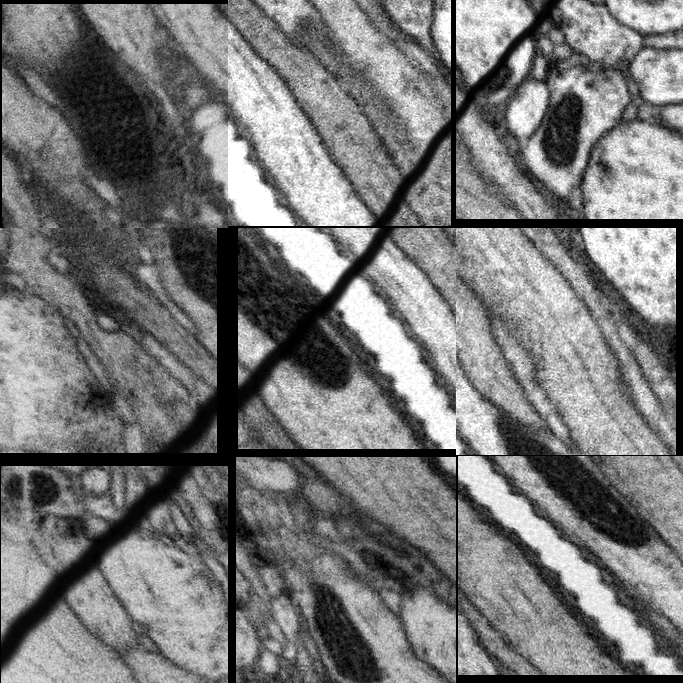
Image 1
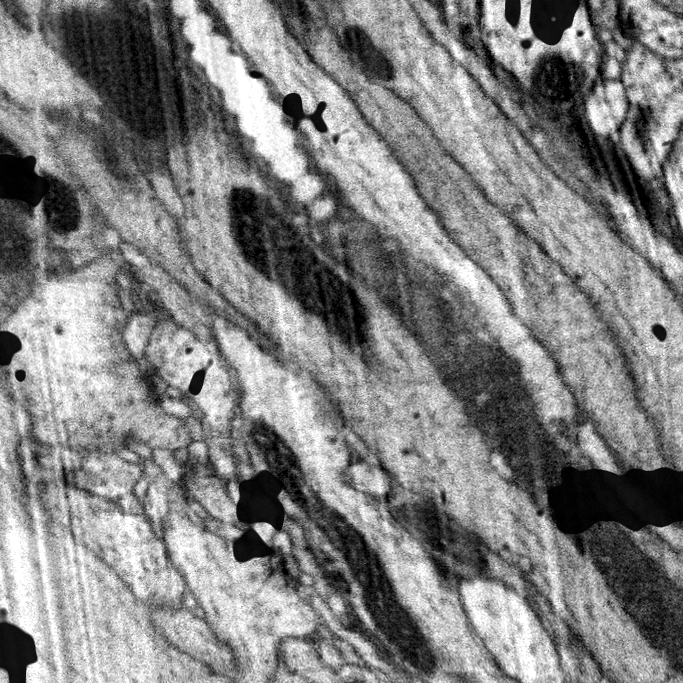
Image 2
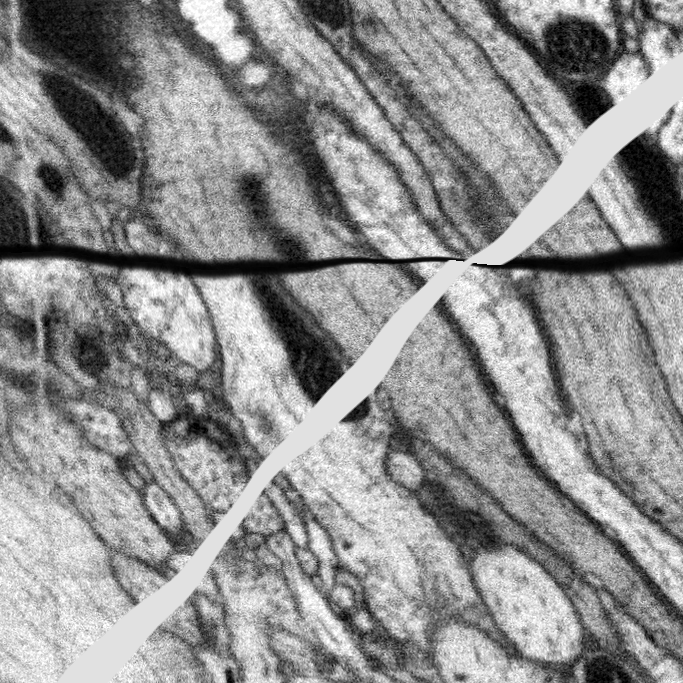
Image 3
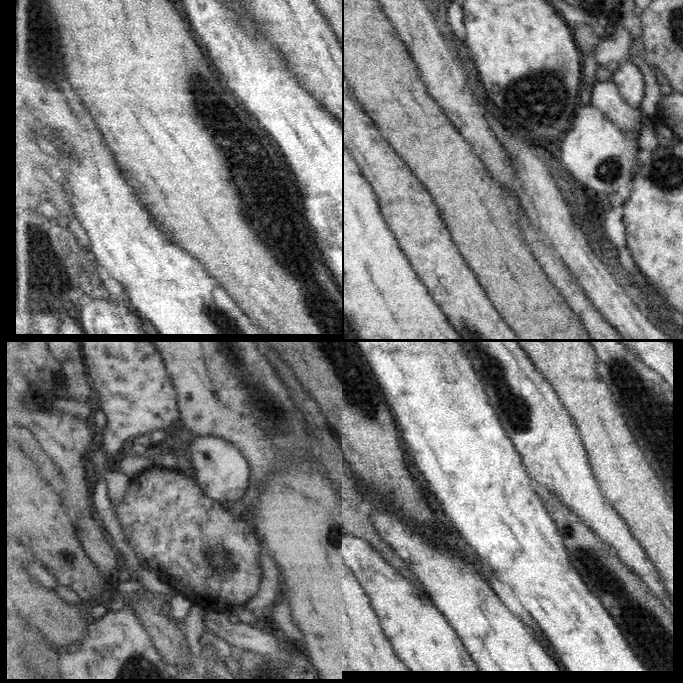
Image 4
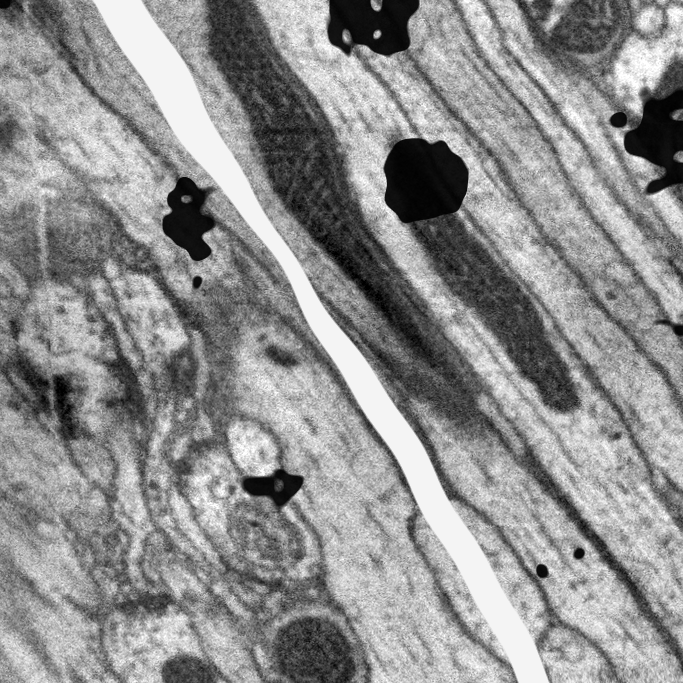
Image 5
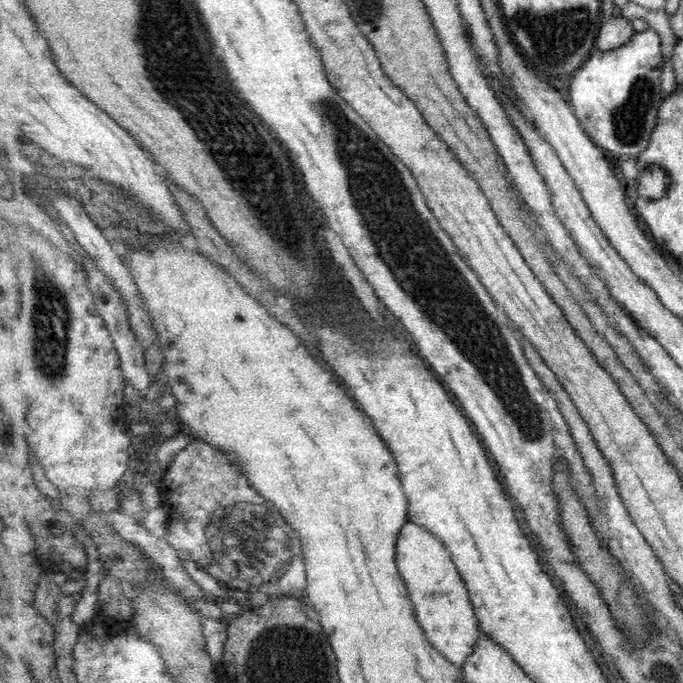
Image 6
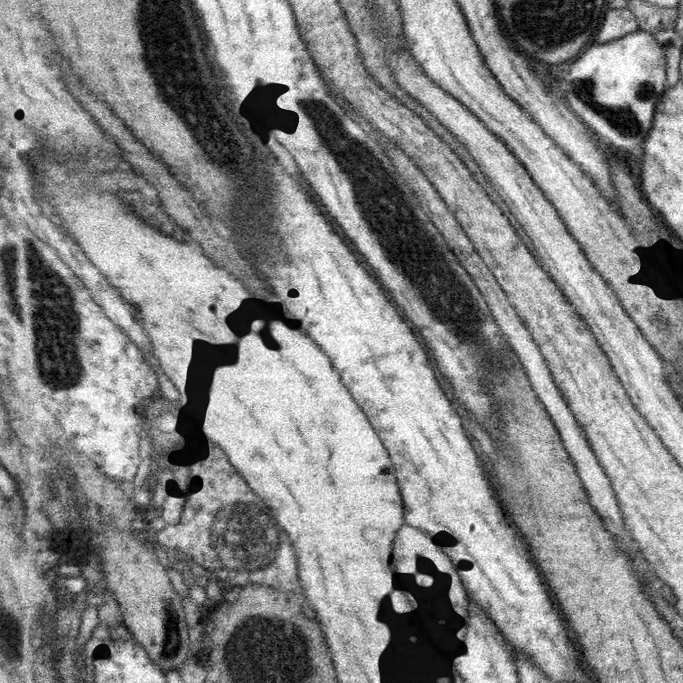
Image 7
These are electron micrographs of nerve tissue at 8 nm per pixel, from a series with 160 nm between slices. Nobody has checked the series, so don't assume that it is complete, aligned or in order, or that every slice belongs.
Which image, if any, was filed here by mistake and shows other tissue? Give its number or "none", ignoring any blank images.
none

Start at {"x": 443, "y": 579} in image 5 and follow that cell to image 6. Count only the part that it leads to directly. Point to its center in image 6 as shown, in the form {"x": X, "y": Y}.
{"x": 444, "y": 606}

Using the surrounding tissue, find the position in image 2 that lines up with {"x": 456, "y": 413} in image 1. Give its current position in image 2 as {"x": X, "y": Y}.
{"x": 543, "y": 420}

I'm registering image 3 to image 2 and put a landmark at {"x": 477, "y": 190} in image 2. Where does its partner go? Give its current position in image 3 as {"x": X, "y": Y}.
{"x": 483, "y": 174}

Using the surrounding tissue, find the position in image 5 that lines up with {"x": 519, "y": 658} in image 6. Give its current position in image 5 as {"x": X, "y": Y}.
{"x": 576, "y": 624}

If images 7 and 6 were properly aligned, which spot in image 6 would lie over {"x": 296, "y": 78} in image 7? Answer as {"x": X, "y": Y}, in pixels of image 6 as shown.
{"x": 305, "y": 74}

